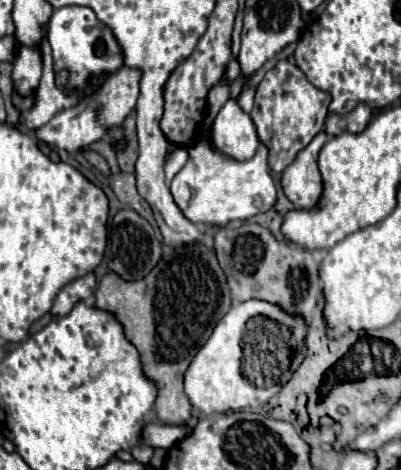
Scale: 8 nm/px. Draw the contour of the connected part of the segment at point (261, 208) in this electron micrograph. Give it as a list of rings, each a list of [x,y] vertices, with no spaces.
[[[195,144],[191,148],[191,156],[187,160],[187,164],[183,166],[183,170],[173,178],[171,182],[171,194],[177,202],[177,206],[183,210],[183,214],[191,220],[191,222],[203,222],[203,224],[213,224],[213,226],[223,226],[235,220],[247,220],[259,212],[267,212],[275,206],[277,202],[277,188],[275,188],[275,180],[271,176],[269,164],[267,164],[267,146],[259,146],[257,154],[249,160],[235,160],[231,156],[213,152],[209,148],[209,144]]]

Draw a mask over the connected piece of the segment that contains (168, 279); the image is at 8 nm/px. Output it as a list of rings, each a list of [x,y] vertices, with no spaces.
[[[185,244],[181,250],[175,250],[171,260],[161,260],[145,278],[127,282],[119,274],[109,272],[103,276],[99,290],[97,290],[97,308],[113,312],[119,322],[123,322],[125,334],[129,342],[133,342],[143,358],[143,368],[145,374],[157,382],[159,394],[155,402],[155,412],[157,418],[165,424],[183,424],[191,416],[191,402],[183,390],[183,376],[185,370],[189,368],[191,360],[195,358],[197,350],[207,342],[211,336],[211,330],[217,324],[217,318],[221,320],[227,310],[231,308],[231,292],[227,286],[227,278],[223,268],[217,262],[215,248],[209,248],[205,244]]]

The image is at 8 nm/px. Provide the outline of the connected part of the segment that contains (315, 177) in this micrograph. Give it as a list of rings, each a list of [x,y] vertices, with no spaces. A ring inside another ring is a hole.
[[[319,132],[313,142],[297,154],[295,162],[281,174],[283,192],[299,210],[313,210],[323,194],[323,180],[317,166],[317,156],[325,140],[327,134]]]

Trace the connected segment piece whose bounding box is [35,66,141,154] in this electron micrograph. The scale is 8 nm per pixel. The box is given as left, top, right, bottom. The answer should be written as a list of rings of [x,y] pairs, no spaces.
[[[123,66],[121,70],[111,74],[107,78],[107,84],[103,84],[101,90],[95,92],[91,98],[81,100],[73,108],[61,110],[57,116],[53,116],[53,120],[49,124],[35,130],[37,140],[43,140],[43,142],[47,142],[51,146],[57,146],[57,148],[63,148],[69,154],[77,154],[79,150],[87,148],[89,144],[105,138],[107,132],[111,128],[119,126],[127,118],[127,114],[135,108],[137,98],[139,98],[139,80],[141,80],[139,70]]]

